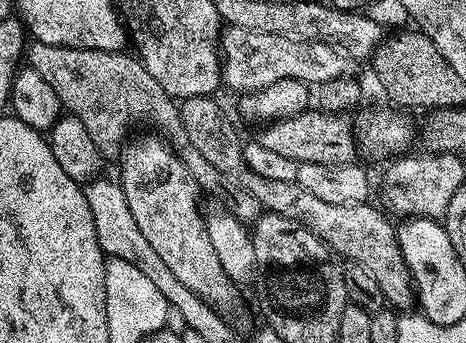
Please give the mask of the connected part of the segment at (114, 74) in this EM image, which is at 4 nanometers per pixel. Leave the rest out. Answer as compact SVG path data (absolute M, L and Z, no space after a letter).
M32 41L26 47L25 62L30 69L41 72L41 77L51 85L53 92L57 92L60 107L70 117L81 120L81 124L85 124L93 144L97 144L104 159L118 159L128 141L127 129L130 128L131 122L137 121L138 118L144 118L145 121L152 122L156 126L152 127L171 143L171 149L178 153L179 159L185 164L185 168L194 178L195 185L200 191L206 192L208 190L209 193L215 194L219 190L219 185L224 185L223 175L217 172L217 168L213 168L213 164L209 164L209 160L205 160L205 156L201 156L201 152L197 152L197 148L193 148L193 144L185 132L185 124L179 115L176 99L169 97L165 88L161 88L161 84L157 84L157 80L153 80L153 76L149 76L149 72L134 53L117 50L82 50L81 48L54 46L53 44Z

